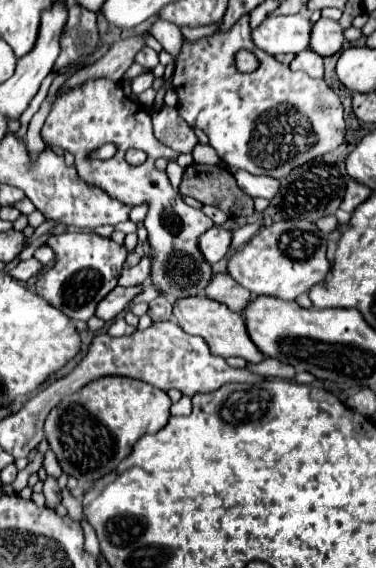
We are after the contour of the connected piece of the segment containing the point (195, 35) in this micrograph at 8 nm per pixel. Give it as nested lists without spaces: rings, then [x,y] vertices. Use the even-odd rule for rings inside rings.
[[[219,23],[213,25],[201,26],[201,27],[182,27],[181,33],[184,39],[188,41],[197,41],[205,36],[212,35],[219,29]]]

